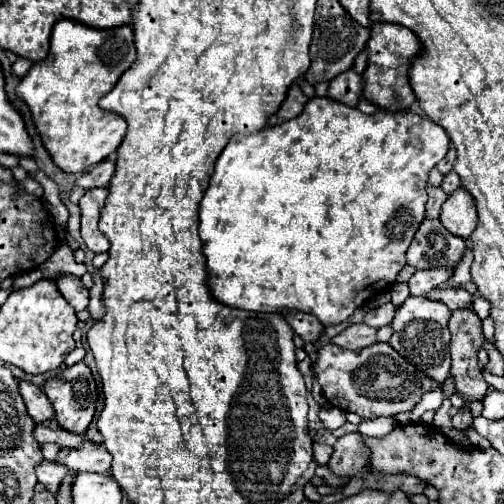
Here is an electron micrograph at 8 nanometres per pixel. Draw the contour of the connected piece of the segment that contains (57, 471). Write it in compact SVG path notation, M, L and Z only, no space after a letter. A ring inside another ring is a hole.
M42 461L40 467L36 469L38 481L40 481L52 495L58 493L60 483L62 483L62 479L64 479L66 473L68 473L68 467L58 465L58 463L52 463L52 461Z

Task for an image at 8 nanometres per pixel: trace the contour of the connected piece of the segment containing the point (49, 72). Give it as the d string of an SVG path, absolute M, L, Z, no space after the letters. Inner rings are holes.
M70 19L54 25L48 57L30 67L16 87L16 95L30 107L42 145L54 165L64 173L82 173L86 167L108 159L118 149L126 125L118 115L100 111L98 101L114 89L120 75L134 61L134 33L126 25L116 29L92 29Z

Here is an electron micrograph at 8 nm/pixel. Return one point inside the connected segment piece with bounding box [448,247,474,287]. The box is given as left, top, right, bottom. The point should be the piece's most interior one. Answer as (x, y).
(462, 274)

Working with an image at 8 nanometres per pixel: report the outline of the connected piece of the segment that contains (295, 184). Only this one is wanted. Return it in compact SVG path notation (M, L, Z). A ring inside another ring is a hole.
M314 97L306 103L306 109L300 117L284 121L280 125L264 127L256 133L236 133L216 161L214 175L210 177L210 187L200 201L200 223L198 235L202 239L202 253L206 257L208 267L208 287L212 297L220 303L244 311L254 313L282 313L282 311L304 311L316 315L324 327L338 325L348 319L354 309L364 305L376 293L388 289L402 267L406 265L406 251L410 241L414 239L416 229L424 219L424 205L426 205L426 183L428 171L438 165L446 157L450 149L450 139L446 131L430 119L422 119L410 111L384 111L380 109L374 115L366 115L354 107L344 103L336 103L330 97Z

